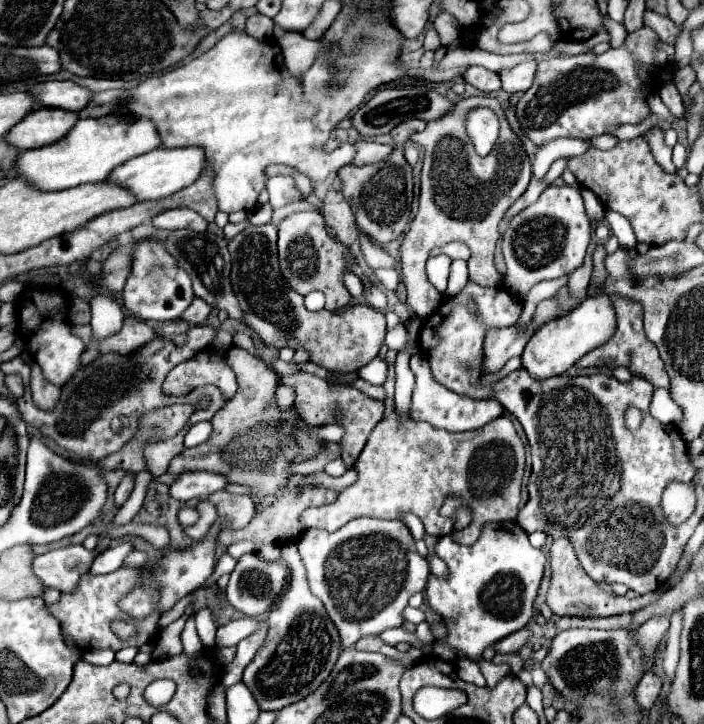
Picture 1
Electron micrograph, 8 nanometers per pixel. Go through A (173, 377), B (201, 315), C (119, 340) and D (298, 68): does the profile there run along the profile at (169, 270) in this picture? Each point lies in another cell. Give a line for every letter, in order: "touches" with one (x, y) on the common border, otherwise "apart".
A: apart
B: touches (186, 308)
C: touches (138, 317)
D: apart

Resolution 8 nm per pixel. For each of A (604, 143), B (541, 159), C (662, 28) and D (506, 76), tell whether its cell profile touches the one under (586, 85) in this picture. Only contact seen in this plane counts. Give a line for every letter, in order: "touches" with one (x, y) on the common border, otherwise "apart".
A: touches (596, 135)
B: touches (561, 137)
C: touches (652, 30)
D: touches (532, 80)

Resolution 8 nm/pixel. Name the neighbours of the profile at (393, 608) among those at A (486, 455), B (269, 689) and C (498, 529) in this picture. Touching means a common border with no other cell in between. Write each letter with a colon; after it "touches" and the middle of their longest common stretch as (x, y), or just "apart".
A: touches (349, 521)
B: touches (316, 596)
C: touches (426, 583)

